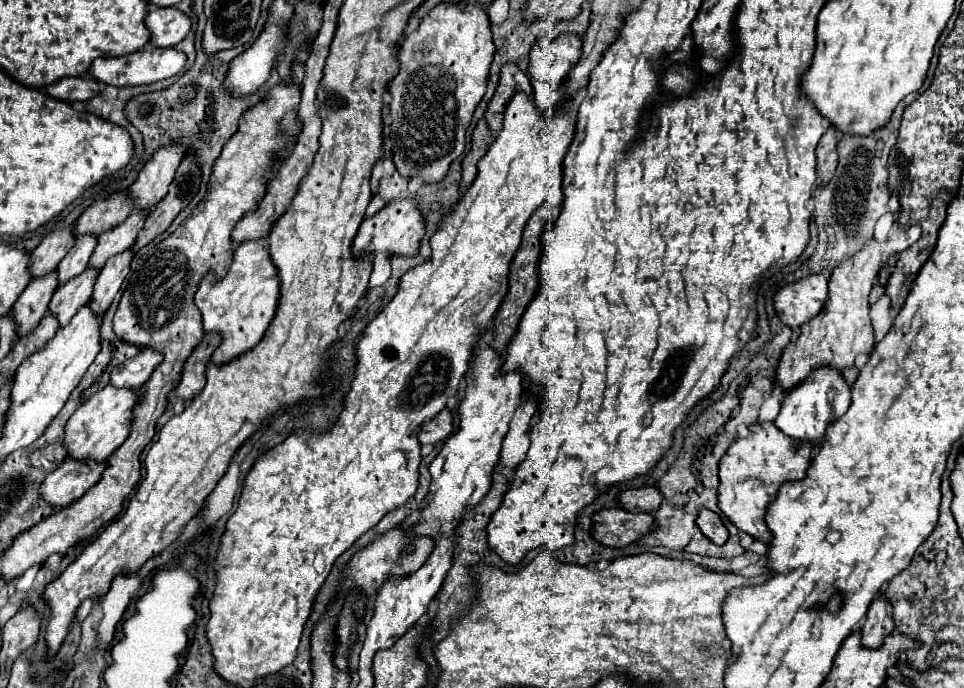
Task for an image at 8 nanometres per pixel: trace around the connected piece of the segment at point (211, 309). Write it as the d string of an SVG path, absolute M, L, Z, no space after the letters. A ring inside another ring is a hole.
M245 241L233 249L233 261L225 277L207 273L195 293L195 305L203 315L205 333L217 333L221 337L219 347L211 355L213 365L231 361L233 357L251 349L269 327L279 301L279 277L273 261L267 253L267 243Z

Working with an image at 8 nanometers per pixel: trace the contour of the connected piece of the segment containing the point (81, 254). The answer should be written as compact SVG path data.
M83 235L75 241L73 249L65 255L65 259L57 267L57 281L59 281L57 287L65 285L69 279L73 279L81 271L85 271L87 261L89 261L95 245L97 245L97 239L93 235Z

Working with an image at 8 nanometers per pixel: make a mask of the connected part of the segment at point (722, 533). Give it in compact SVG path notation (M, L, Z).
M701 509L701 511L699 511L697 527L701 529L701 533L703 533L705 537L709 537L709 539L711 539L713 543L717 543L717 545L723 545L723 543L727 541L727 537L729 537L729 533L727 533L725 525L721 523L719 515L713 513L713 511L709 511L709 509Z

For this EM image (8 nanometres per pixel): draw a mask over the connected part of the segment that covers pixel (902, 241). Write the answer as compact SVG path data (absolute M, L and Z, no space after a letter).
M895 223L887 243L871 241L853 259L843 261L833 269L831 279L829 279L829 299L823 311L799 329L797 341L783 351L781 361L775 369L775 381L783 393L789 393L791 389L795 389L815 369L831 367L843 373L843 369L849 369L855 365L855 357L859 353L873 351L873 331L871 331L871 319L869 319L869 291L877 283L879 269L883 267L883 261L887 259L887 255L901 253L903 249L913 245L919 237L921 237L921 227L917 225L899 227Z

